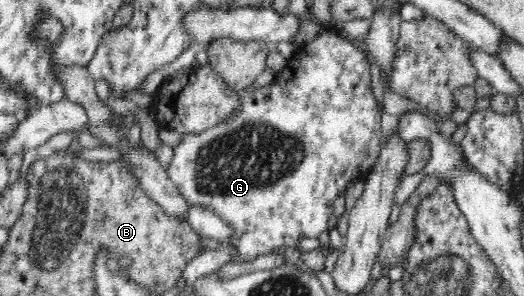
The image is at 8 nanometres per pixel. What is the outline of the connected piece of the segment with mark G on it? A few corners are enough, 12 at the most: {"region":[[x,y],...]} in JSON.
{"region":[[326,28],[167,174],[241,261],[368,175],[367,53]]}

